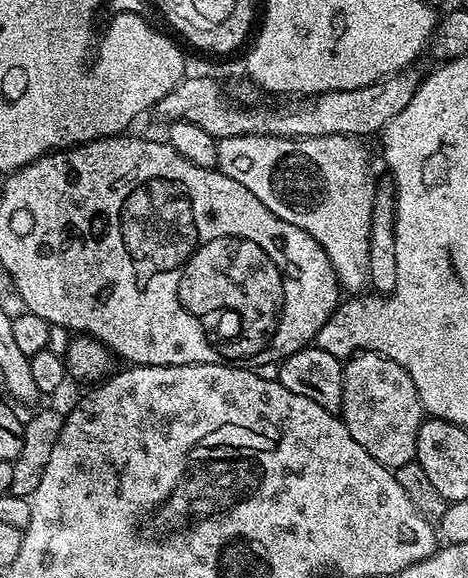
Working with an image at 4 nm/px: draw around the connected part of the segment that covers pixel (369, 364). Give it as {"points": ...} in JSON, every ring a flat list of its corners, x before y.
{"points":[[358,353,345,360,340,418,348,433,352,433,380,465,393,469,415,462,416,437,424,412,412,377,408,377,396,361,373,353]]}

